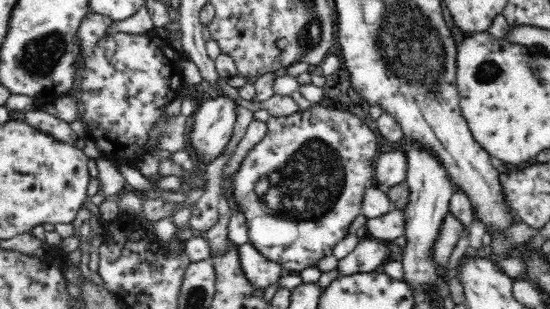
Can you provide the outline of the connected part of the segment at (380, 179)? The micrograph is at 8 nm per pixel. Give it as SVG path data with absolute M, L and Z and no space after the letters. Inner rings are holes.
M402 151L380 153L374 169L374 183L381 189L389 189L406 181L407 156Z

